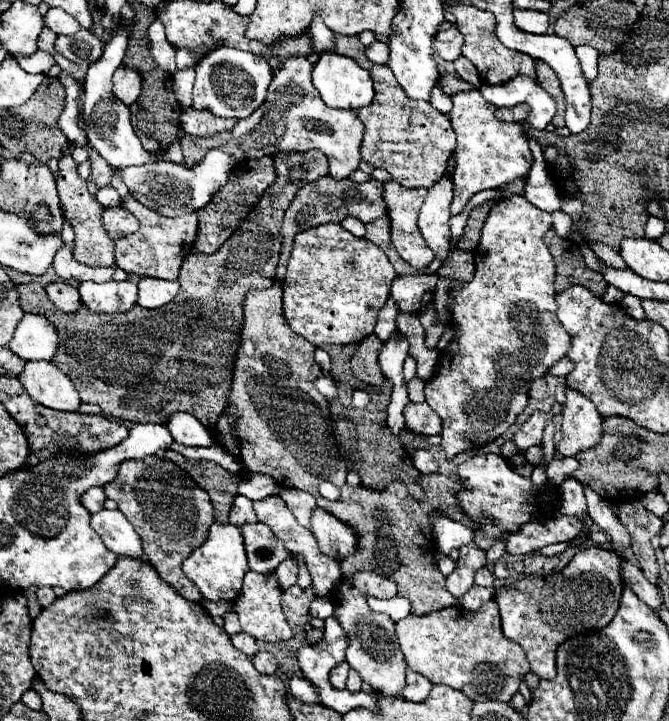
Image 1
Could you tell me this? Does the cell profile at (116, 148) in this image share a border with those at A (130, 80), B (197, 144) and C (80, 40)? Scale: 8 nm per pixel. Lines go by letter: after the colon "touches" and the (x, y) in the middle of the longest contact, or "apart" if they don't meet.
A: touches (114, 92)
B: touches (179, 143)
C: touches (99, 57)

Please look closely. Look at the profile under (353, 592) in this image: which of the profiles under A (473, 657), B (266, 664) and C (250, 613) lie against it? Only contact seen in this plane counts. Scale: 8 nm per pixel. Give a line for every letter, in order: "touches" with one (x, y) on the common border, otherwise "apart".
A: touches (399, 645)
B: apart
C: apart

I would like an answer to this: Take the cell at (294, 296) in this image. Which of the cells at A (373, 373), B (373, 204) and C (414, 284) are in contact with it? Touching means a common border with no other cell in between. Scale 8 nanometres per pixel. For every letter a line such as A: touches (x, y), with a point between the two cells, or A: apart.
A: touches (365, 337)
B: touches (293, 241)
C: touches (391, 285)

